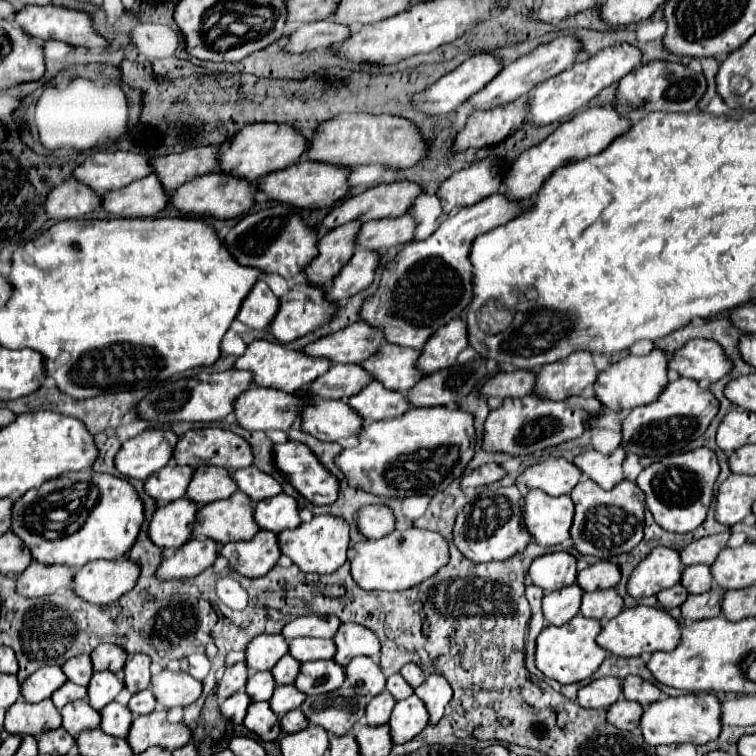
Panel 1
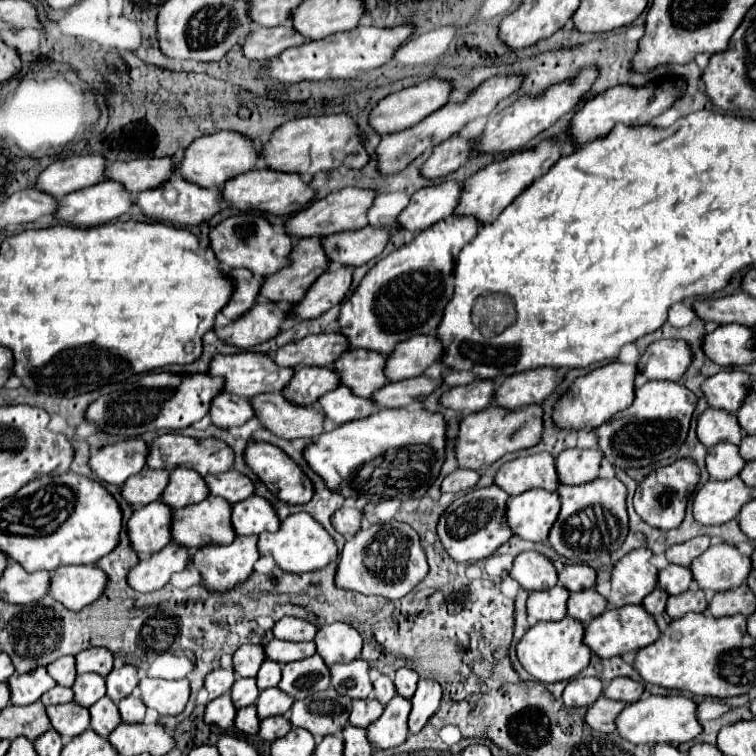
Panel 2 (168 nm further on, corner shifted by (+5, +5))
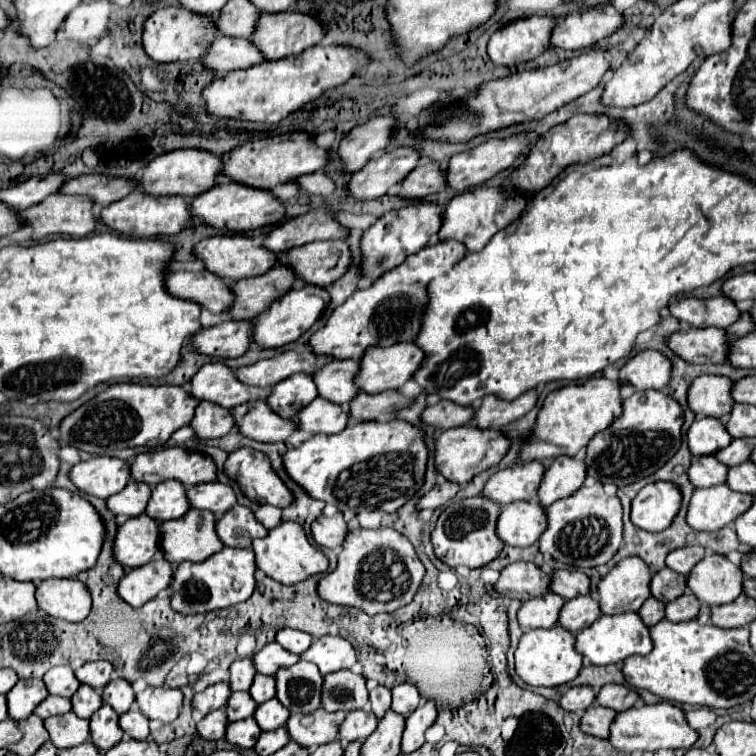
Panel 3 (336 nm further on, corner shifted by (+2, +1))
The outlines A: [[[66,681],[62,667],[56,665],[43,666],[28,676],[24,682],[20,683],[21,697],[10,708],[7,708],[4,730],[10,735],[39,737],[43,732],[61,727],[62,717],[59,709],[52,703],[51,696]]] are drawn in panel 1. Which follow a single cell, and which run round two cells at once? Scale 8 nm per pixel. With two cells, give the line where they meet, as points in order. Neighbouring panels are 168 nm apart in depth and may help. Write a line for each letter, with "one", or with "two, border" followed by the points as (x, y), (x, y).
A: two, border (20, 698), (30, 703), (36, 703), (46, 697), (50, 698)

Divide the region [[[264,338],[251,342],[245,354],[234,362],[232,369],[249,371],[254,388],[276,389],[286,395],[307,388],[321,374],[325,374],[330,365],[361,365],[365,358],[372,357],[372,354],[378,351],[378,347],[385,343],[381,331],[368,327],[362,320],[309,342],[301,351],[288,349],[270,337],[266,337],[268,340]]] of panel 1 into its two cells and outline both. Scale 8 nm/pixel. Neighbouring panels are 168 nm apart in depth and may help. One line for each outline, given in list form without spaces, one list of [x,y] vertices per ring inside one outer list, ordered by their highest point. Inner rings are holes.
[[[362,320],[344,329],[309,342],[302,351],[311,358],[327,358],[331,365],[361,365],[385,343],[379,329],[372,329]]]
[[[266,337],[255,339],[246,348],[245,354],[238,357],[232,369],[247,370],[252,376],[251,385],[257,389],[276,389],[286,395],[292,395],[302,388],[307,388],[316,378],[330,369],[331,362],[327,358],[311,358],[302,351],[288,349]]]

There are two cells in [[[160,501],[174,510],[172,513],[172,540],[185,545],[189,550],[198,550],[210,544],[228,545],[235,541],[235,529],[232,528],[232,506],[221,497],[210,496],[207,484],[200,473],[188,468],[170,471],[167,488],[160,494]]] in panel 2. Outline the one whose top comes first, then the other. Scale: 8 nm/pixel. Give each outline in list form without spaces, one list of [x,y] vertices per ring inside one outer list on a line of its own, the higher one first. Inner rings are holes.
[[[177,468],[170,471],[167,488],[160,494],[160,501],[164,501],[171,510],[177,510],[207,497],[210,497],[210,492],[200,473],[188,468]]]
[[[210,496],[199,503],[174,510],[172,513],[172,540],[189,550],[198,550],[210,544],[228,545],[235,541],[235,529],[231,522],[232,506],[221,497]]]

